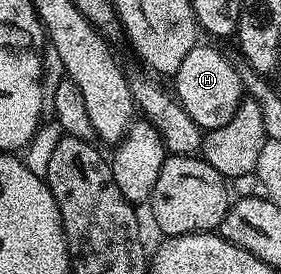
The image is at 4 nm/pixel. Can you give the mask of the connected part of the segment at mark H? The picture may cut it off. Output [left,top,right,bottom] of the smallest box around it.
[172,43,244,131]

